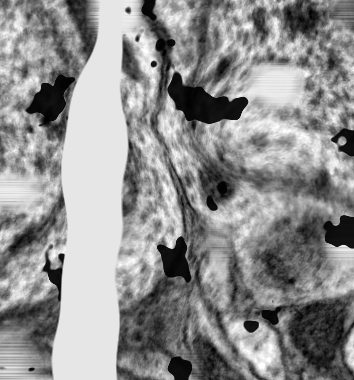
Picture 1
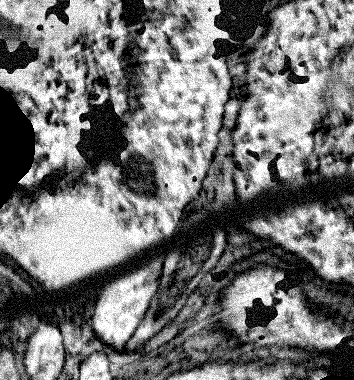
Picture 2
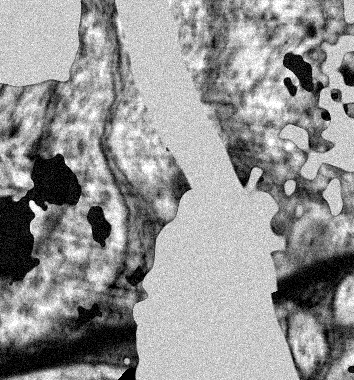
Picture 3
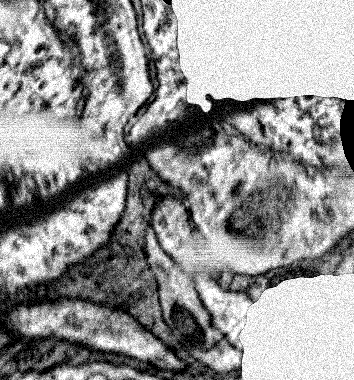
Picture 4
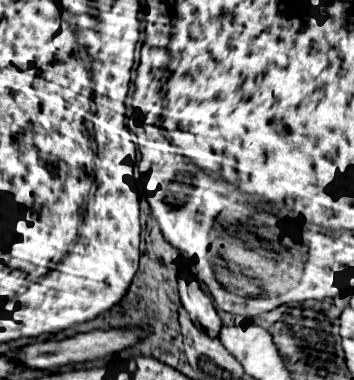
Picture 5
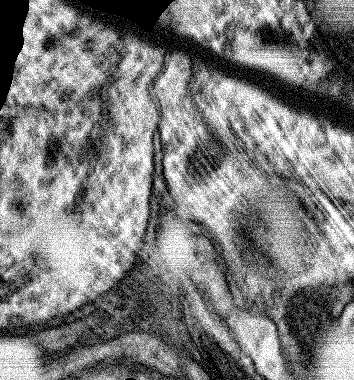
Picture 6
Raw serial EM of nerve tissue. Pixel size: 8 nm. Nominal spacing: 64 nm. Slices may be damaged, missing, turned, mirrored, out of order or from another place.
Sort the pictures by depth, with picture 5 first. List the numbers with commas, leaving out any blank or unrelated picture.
5, 6, 1, 4, 3, 2

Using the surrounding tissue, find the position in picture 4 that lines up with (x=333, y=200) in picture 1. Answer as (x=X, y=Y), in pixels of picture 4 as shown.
(x=278, y=162)

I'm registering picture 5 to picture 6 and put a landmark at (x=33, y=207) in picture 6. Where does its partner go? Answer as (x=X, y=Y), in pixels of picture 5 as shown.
(x=43, y=209)

